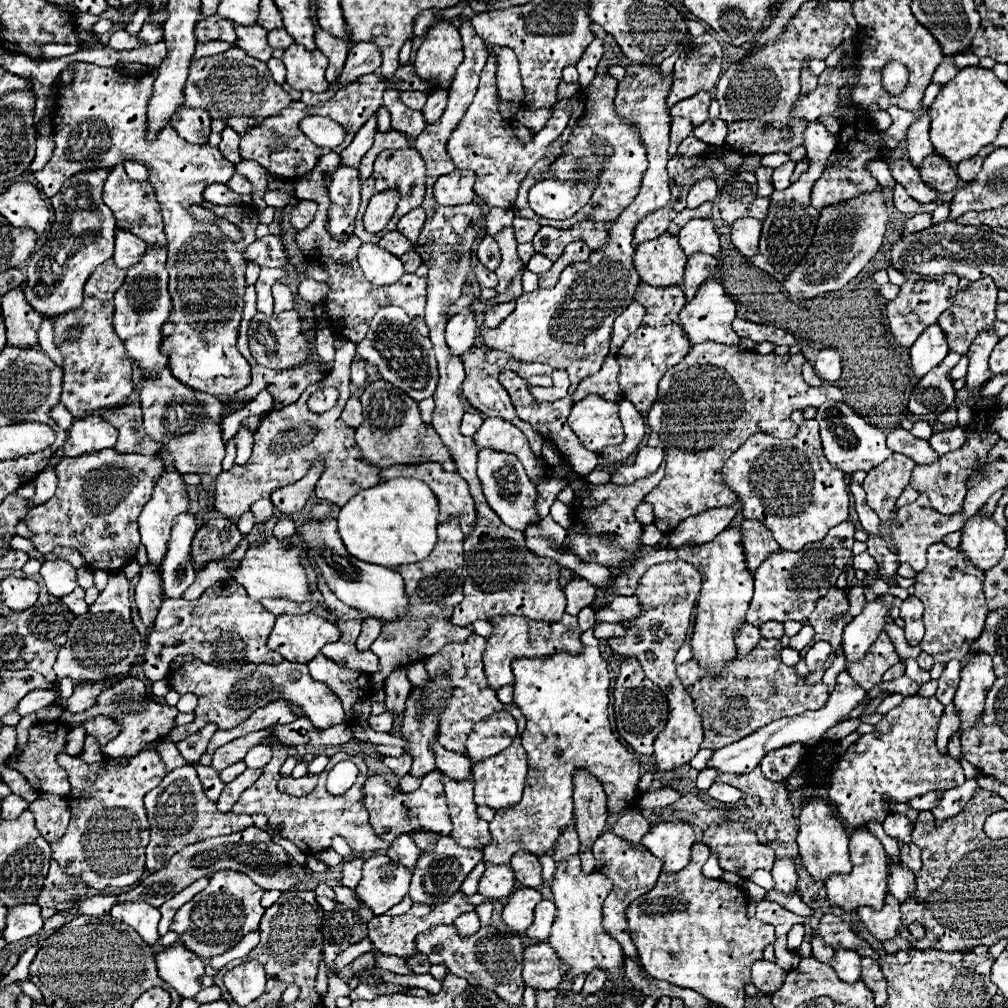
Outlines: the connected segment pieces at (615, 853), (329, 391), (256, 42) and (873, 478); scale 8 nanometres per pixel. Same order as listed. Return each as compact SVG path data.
M604 832L592 846L594 858L596 858L596 870L600 870L602 874L606 874L612 882L614 888L608 894L606 902L604 902L604 930L622 946L624 954L638 960L638 952L630 940L630 932L628 932L628 922L626 922L626 906L636 900L638 896L650 892L662 872L662 860L658 860L654 854L650 854L646 850L644 844L630 844L628 840L616 836L614 832Z
M320 388L320 390L316 390L312 396L310 396L310 400L308 400L308 408L312 410L312 412L326 412L326 410L330 410L334 404L336 404L336 400L338 400L338 390L336 388Z
M260 24L252 26L236 26L236 44L252 58L260 62L268 62L272 58L272 48L266 40L266 30Z
M892 454L866 474L864 490L868 494L868 506L880 516L882 522L894 520L896 500L908 486L914 466L916 462L908 456Z

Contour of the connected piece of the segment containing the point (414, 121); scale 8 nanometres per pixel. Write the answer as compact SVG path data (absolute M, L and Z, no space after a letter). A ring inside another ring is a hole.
M388 90L384 96L384 106L390 110L392 114L392 128L406 134L408 138L416 138L424 126L426 120L422 120L422 112L410 110L408 106L404 106L400 102L400 92L398 90Z

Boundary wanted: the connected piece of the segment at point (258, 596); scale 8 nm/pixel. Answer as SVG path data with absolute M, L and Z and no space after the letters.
M294 534L290 540L276 540L268 538L262 544L248 548L242 562L236 570L232 570L232 580L244 586L248 596L254 602L260 602L262 598L290 598L294 602L306 602L310 598L310 588L306 584L306 572L300 566L298 552L302 552L304 544L300 542L300 536Z

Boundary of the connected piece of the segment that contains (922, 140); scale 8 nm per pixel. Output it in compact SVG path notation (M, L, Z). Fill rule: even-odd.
M922 112L922 116L910 126L908 136L906 136L908 156L914 166L918 166L930 152L934 152L928 132L930 132L930 116L926 112Z

